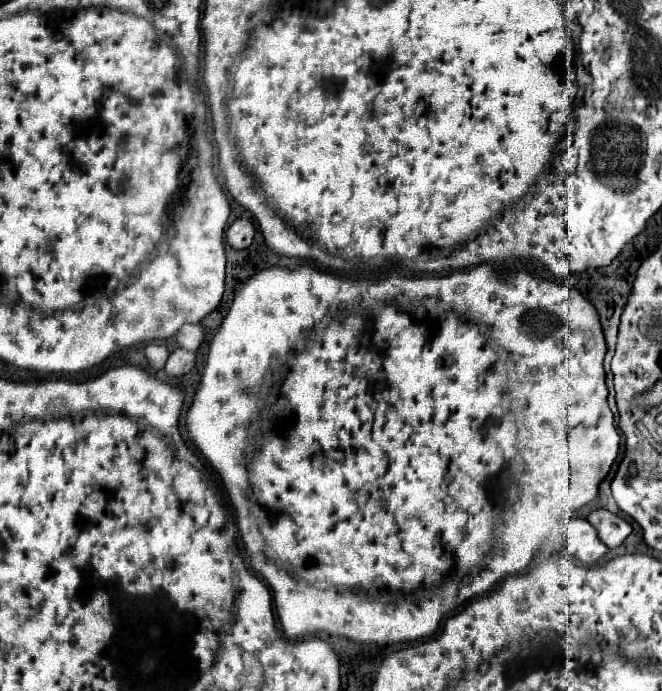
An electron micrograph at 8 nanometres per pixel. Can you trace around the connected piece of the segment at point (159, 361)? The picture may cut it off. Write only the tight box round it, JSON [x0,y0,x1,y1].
[144,344,168,370]

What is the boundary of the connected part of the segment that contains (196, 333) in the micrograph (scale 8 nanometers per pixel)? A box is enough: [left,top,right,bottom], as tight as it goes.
[176,324,204,352]

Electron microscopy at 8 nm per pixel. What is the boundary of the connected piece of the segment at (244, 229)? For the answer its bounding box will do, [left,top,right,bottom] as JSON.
[226,218,256,250]

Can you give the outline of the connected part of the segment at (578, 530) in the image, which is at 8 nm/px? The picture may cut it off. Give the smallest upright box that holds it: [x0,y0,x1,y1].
[566,518,608,566]

